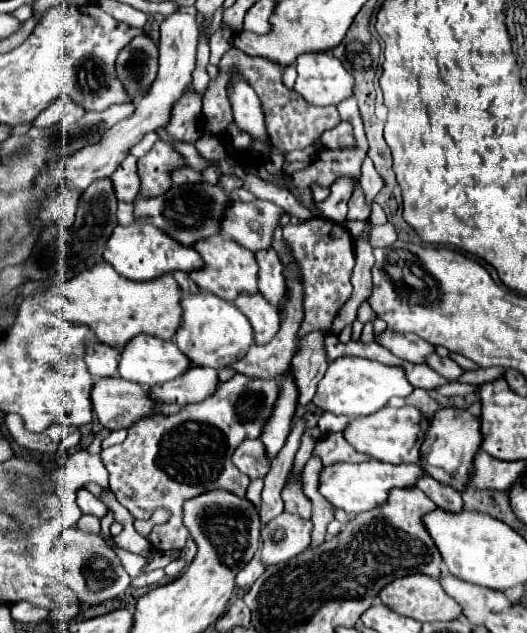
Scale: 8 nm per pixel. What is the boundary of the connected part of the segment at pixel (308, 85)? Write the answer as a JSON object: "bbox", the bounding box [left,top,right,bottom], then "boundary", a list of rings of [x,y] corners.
{"bbox":[295,51,355,105],"boundary":[[[331,51],[321,55],[303,55],[301,59],[297,59],[295,67],[299,73],[295,91],[311,105],[339,105],[343,99],[353,95],[355,77],[341,65],[339,59],[333,57]]]}

